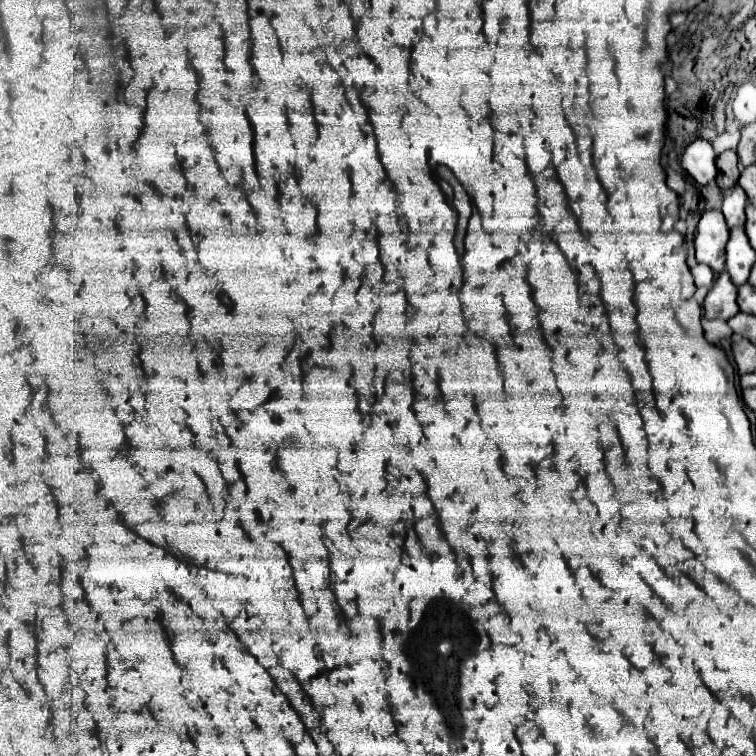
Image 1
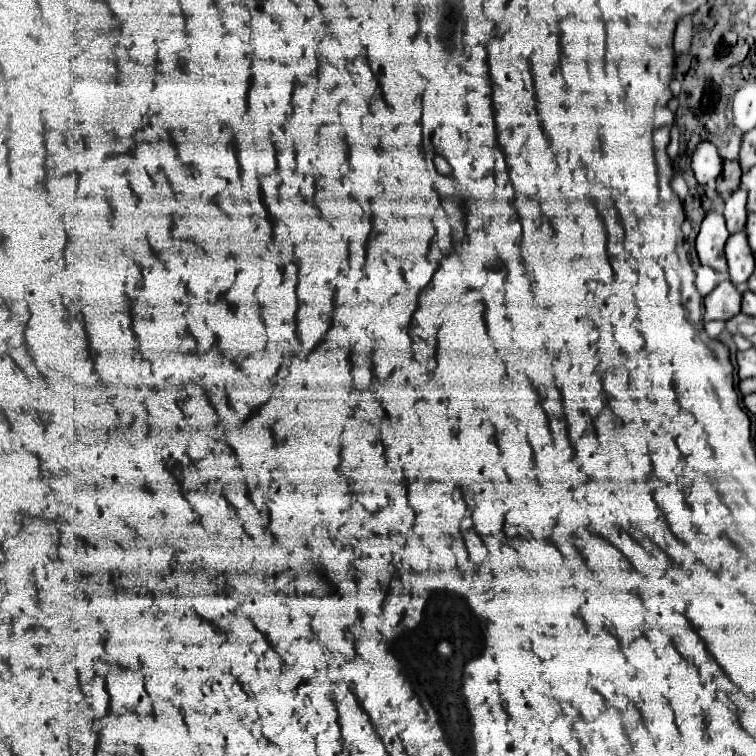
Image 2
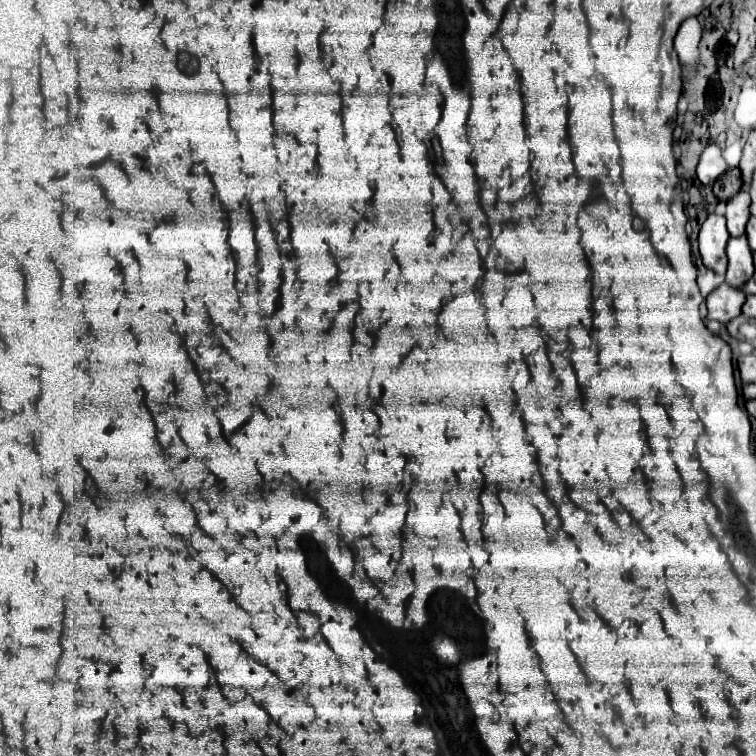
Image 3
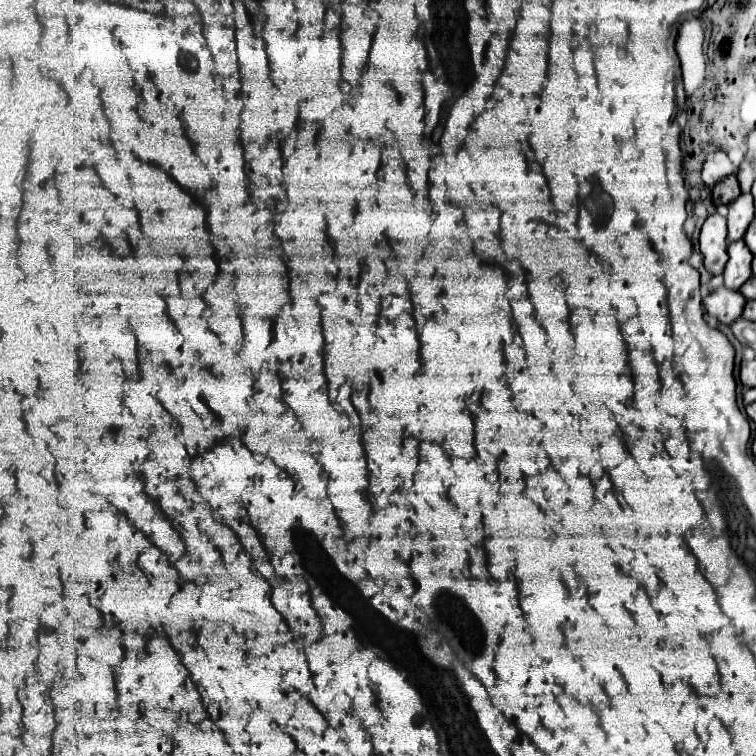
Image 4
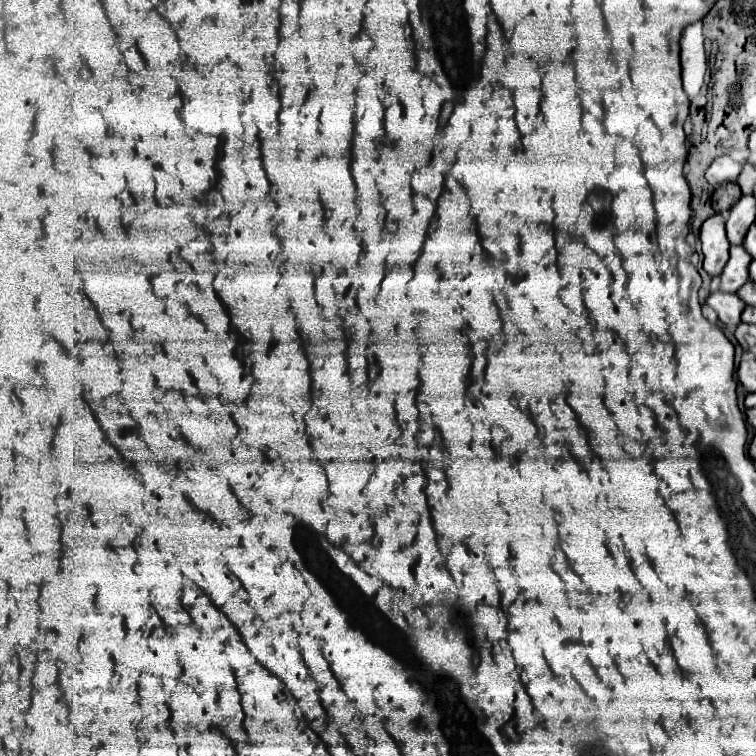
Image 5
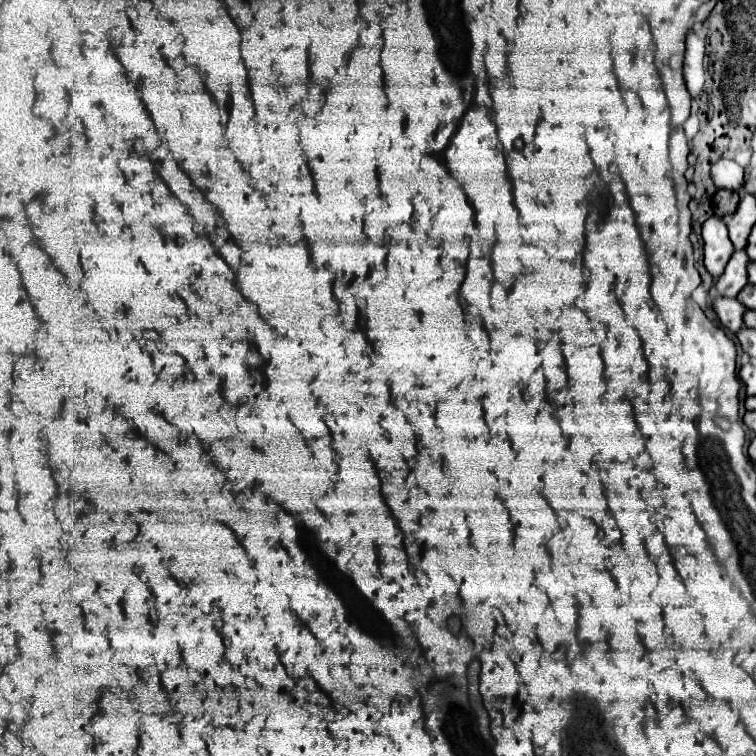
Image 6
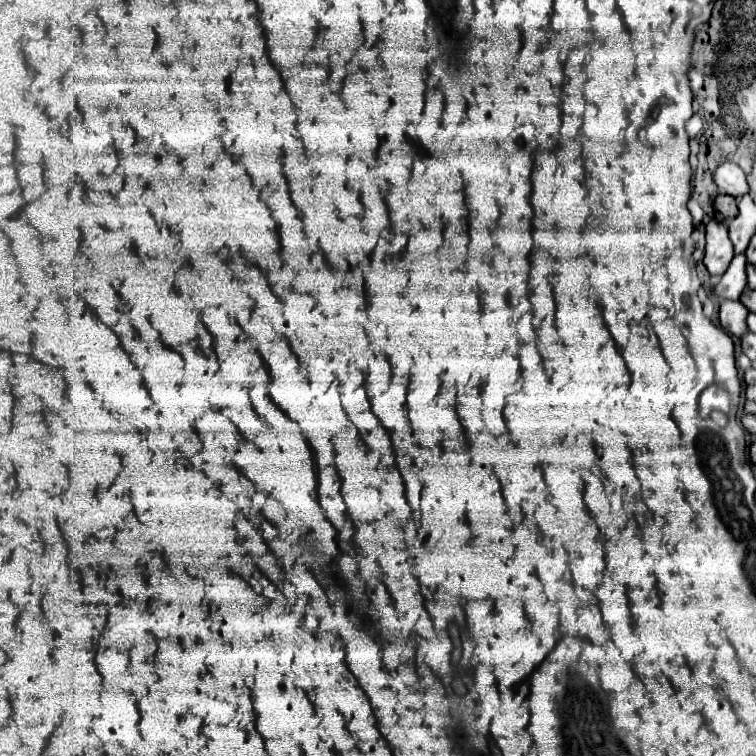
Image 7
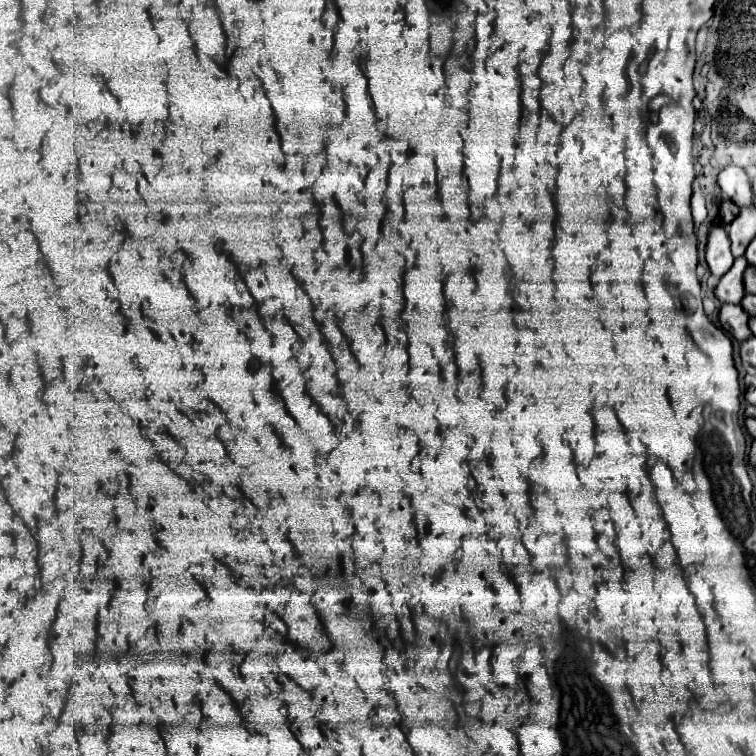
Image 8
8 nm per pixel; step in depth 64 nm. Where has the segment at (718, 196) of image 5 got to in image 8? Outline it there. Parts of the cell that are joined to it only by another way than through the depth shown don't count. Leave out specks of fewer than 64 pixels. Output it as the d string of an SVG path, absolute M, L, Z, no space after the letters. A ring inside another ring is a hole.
M724 200L722 202L722 206L720 206L720 222L722 224L728 224L728 222L732 222L736 216L738 216L738 206L736 204L732 204L730 200Z

